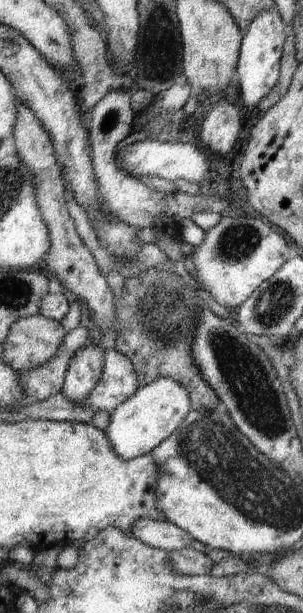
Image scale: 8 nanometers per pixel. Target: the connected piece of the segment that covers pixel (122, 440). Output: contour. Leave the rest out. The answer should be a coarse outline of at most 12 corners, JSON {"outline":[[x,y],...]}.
{"outline":[[173,378],[138,388],[105,436],[126,461],[153,452],[191,411]]}

